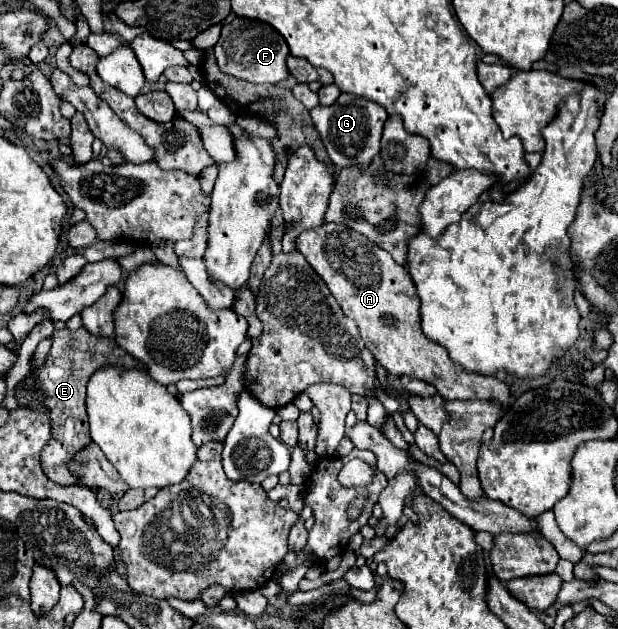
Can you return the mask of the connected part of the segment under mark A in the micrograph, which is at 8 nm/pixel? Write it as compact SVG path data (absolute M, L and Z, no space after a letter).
M322 224L320 228L302 232L296 238L296 248L326 282L344 314L358 324L366 346L388 374L420 378L434 384L444 400L496 398L506 402L510 398L510 390L504 382L492 376L466 372L454 360L450 360L448 352L440 344L424 336L418 312L420 302L412 278L404 266L396 264L392 256L388 256L388 252L346 224Z

